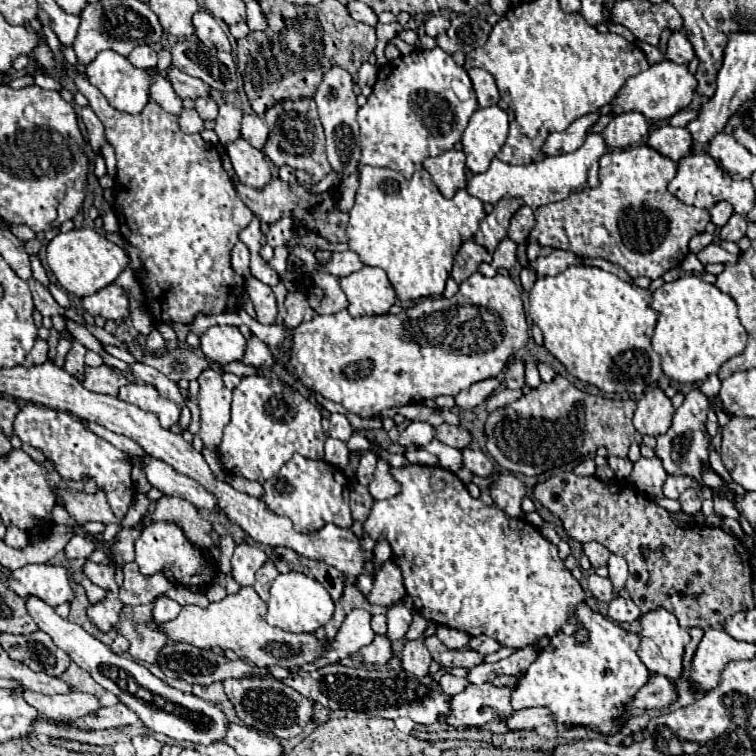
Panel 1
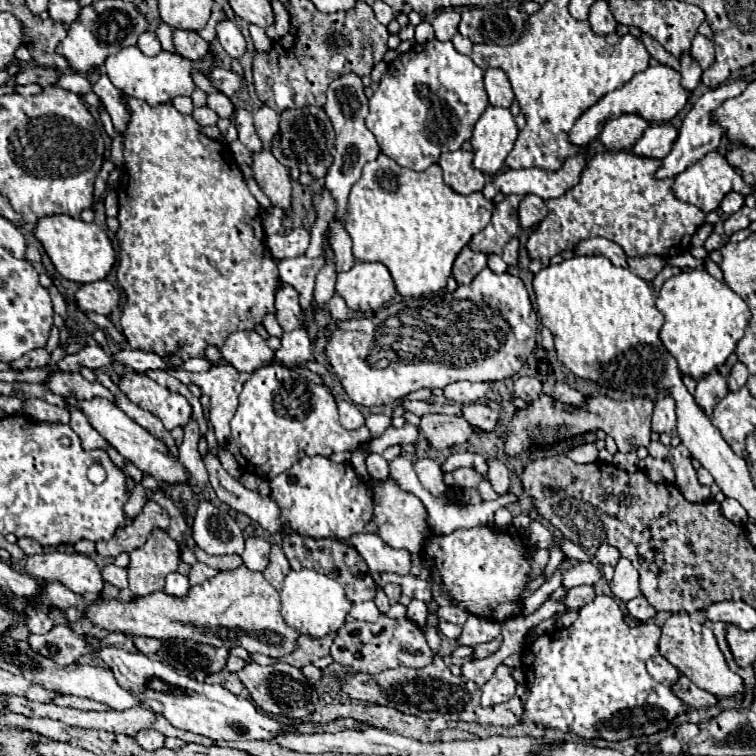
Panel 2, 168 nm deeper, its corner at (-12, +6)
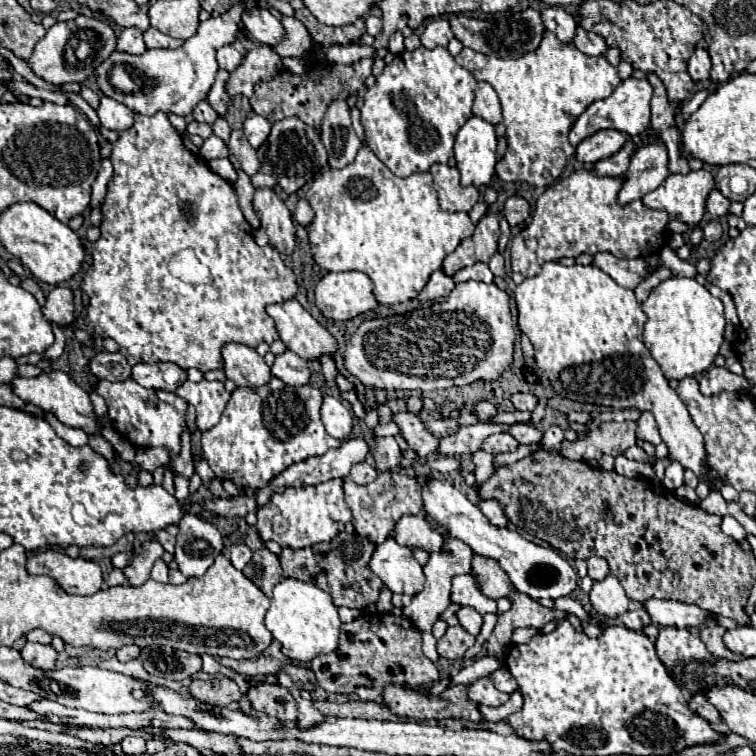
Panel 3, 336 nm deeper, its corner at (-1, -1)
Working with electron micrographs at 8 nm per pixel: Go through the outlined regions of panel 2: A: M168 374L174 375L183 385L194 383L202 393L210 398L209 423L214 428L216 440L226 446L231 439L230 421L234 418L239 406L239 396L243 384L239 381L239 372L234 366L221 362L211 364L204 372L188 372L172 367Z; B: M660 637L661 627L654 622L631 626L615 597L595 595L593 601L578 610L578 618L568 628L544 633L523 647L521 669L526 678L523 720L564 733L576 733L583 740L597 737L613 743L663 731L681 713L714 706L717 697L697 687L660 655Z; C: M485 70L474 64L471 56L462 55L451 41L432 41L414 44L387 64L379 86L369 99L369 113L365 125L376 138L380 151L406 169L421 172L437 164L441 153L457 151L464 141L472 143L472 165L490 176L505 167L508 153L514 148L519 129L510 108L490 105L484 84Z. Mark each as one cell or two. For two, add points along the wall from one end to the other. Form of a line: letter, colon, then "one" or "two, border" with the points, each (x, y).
A: one
B: two, border (681, 674), (673, 683), (671, 691), (689, 709)
C: two, border (489, 104), (473, 125), (469, 140)

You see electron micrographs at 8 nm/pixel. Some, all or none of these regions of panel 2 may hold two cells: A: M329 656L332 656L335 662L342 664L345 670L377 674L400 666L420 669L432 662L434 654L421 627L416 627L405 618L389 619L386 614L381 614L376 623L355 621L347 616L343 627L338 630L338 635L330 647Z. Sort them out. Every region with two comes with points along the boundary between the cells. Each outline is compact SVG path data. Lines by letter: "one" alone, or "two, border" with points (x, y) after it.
A: one

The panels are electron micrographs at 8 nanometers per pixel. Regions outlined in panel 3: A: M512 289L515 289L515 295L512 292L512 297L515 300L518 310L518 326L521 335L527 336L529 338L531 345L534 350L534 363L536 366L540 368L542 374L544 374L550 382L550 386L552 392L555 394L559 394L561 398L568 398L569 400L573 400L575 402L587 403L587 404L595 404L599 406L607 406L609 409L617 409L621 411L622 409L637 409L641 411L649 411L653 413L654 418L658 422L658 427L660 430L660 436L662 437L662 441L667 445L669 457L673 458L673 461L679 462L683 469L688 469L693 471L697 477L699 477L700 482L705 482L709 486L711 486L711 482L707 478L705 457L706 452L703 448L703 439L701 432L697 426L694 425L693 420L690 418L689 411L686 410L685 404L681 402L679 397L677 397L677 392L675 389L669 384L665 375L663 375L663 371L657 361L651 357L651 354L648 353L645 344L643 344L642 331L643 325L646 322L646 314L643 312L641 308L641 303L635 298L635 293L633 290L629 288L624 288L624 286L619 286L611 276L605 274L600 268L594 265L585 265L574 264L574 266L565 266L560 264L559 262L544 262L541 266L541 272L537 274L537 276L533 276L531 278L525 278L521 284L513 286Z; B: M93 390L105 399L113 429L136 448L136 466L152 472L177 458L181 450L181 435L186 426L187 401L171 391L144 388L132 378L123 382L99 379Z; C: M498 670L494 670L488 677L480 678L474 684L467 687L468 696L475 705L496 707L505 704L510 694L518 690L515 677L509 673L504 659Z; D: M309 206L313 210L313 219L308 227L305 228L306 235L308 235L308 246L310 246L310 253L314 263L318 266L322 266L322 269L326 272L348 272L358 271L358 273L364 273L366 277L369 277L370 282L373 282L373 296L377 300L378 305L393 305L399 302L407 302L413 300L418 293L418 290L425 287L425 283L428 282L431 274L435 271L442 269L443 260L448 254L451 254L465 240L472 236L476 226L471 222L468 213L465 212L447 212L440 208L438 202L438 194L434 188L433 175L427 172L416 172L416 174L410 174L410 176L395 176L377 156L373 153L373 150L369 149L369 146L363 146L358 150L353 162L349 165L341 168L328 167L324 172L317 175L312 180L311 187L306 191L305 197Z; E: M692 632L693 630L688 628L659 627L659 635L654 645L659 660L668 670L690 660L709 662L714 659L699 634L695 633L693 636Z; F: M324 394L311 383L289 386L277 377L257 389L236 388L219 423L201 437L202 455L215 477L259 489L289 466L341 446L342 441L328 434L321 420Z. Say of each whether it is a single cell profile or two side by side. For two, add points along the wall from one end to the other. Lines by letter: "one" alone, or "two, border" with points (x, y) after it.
A: one
B: two, border (136, 449), (138, 447), (161, 446), (166, 449), (171, 460)
C: two, border (488, 676), (490, 681), (500, 691), (506, 692), (509, 695)
D: one
E: one
F: one

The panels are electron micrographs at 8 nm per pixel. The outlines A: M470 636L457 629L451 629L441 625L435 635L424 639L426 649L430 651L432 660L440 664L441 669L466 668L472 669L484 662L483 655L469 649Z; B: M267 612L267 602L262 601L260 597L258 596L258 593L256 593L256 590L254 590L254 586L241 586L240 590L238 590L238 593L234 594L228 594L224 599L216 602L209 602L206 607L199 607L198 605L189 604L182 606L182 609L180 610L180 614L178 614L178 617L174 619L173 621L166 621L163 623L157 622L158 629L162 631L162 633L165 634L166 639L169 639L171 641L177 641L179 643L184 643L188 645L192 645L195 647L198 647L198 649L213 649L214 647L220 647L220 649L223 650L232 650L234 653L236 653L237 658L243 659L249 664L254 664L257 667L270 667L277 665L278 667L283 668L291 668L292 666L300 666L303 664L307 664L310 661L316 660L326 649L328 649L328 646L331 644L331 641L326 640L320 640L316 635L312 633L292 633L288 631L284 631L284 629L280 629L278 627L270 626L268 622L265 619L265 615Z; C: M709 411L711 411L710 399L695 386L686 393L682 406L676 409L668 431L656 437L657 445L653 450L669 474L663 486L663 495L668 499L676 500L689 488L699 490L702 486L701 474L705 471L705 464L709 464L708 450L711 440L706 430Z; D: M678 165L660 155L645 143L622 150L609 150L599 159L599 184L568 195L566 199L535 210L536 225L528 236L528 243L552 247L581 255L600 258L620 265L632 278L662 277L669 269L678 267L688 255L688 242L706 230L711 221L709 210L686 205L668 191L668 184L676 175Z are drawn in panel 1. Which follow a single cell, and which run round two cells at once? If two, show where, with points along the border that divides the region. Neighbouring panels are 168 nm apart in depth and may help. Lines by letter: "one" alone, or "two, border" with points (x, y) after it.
A: two, border (435, 634), (449, 648), (468, 648)
B: one
C: two, border (669, 474), (688, 475), (700, 484)
D: one

